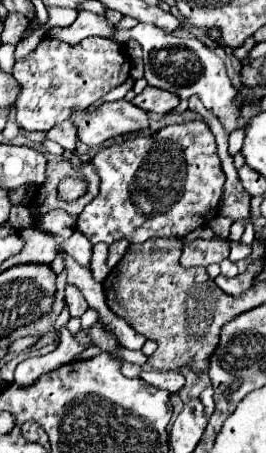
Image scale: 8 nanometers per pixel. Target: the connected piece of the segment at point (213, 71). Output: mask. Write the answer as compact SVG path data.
M137 24L133 30L129 30L129 36L135 38L143 48L145 80L149 82L149 86L173 92L181 100L199 96L205 108L221 118L221 124L227 132L233 132L239 126L241 106L233 102L237 90L231 86L225 62L215 52L211 52L201 40L177 38L173 34L163 32L161 28L155 28L153 24Z

